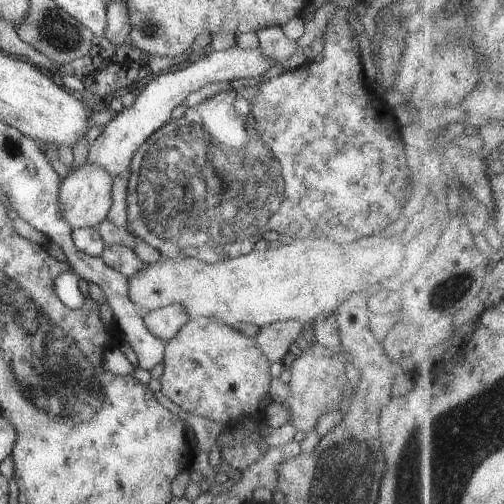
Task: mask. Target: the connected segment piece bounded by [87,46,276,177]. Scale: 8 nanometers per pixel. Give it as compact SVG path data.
M236 46L225 51L213 50L205 58L187 65L186 68L154 77L144 86L142 92L138 92L130 108L124 108L116 113L116 116L104 125L102 133L90 145L87 162L104 167L112 177L118 176L129 168L132 157L140 145L163 124L172 120L172 109L182 104L188 94L212 82L229 81L234 78L256 78L274 64L276 63L273 60L262 55L259 47L243 50Z

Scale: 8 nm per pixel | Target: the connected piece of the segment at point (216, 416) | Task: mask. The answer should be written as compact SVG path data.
M206 317L191 318L167 341L164 363L165 371L160 379L162 394L185 412L209 418L217 427L223 427L238 417L253 420L254 413L258 408L262 408L260 400L268 392L272 377L272 363L262 354L254 339L246 337L218 319Z

